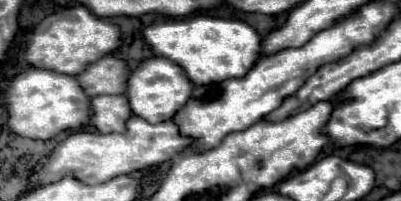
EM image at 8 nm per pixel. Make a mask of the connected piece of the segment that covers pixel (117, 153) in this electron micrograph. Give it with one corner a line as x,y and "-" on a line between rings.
130,117
126,123
128,131
126,133
112,133
112,135
102,135
102,133
72,133
68,135
48,159
44,159
42,165
34,169
34,175
30,177
30,185
44,185
44,183
54,183
62,177
76,177
82,179
90,185
100,185
106,183
118,175
124,173
134,173
134,171
144,171
152,165
160,165
164,161
170,161
174,157
180,157
186,153
192,145
192,137
184,137
178,131
178,125
174,121
164,121
164,123
148,123
142,117

